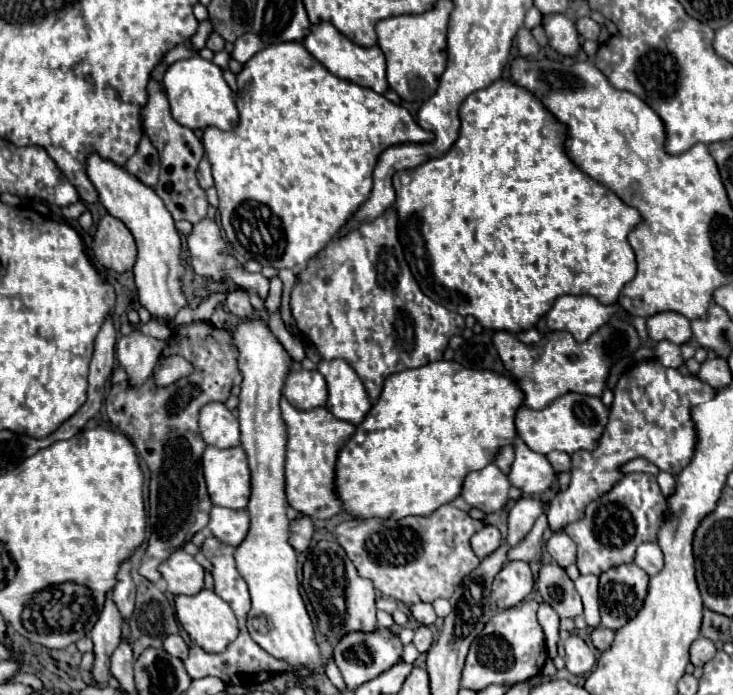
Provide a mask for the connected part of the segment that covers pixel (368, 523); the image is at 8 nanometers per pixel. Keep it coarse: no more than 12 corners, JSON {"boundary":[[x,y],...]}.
{"boundary":[[452,504],[334,528],[406,606],[450,598],[486,526]]}

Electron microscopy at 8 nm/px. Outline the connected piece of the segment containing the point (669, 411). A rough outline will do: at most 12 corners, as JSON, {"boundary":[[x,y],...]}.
{"boundary":[[656,358],[630,366],[592,452],[548,504],[550,528],[580,520],[632,458],[676,476],[714,394]]}

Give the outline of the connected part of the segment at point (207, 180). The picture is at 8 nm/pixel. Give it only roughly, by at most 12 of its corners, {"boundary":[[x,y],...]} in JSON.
{"boundary":[[204,158],[198,166],[196,178],[202,190],[214,186],[210,164]]}

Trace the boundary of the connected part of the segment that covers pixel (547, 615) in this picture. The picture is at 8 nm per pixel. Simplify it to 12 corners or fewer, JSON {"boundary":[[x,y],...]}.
{"boundary":[[540,604],[538,622],[546,634],[548,656],[556,658],[558,616]]}

